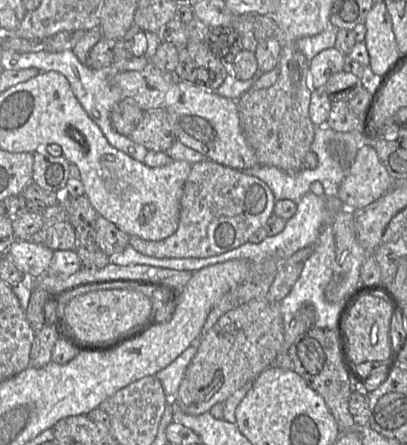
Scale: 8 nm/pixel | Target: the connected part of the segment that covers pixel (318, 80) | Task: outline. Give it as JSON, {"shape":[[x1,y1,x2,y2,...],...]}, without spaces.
{"shape":[[336,47,325,49,315,55,309,62,312,89,324,88,333,74,343,71,345,56]]}

